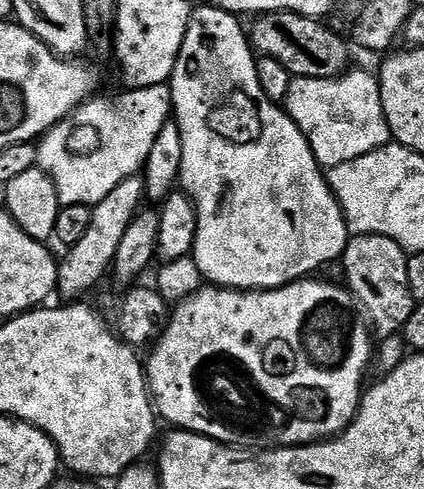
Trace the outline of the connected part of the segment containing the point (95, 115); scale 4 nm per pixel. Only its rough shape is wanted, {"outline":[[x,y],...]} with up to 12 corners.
{"outline":[[171,85],[93,97],[39,139],[61,207],[137,177]]}

